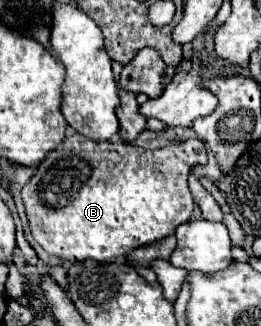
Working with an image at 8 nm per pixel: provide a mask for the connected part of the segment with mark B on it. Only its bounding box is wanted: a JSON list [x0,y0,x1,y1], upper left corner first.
[22,134,206,262]

